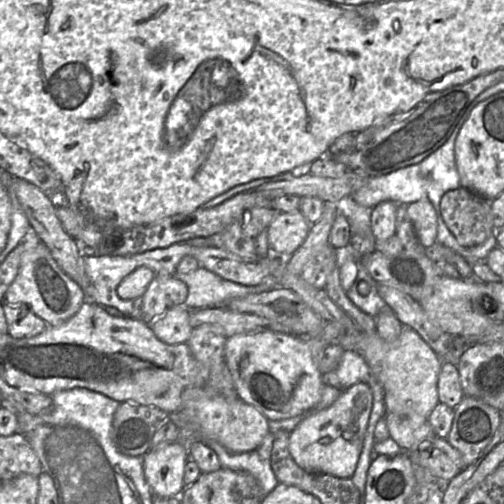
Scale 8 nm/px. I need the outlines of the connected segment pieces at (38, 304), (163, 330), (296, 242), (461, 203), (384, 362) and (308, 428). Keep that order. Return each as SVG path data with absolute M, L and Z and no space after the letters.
M41 242L22 255L18 274L7 289L3 303L25 305L48 325L56 326L75 315L85 300L81 287L61 269L49 248Z
M184 303L176 305L149 325L157 338L166 344L186 343L193 330L189 322L190 312Z
M280 212L267 227L269 250L279 255L292 255L305 241L311 224L301 213Z
M462 186L442 196L440 211L445 225L463 247L480 245L496 232L489 200Z
M403 325L399 337L388 342L376 332L339 335L331 343L351 350L364 358L383 390L386 411L411 421L428 421L439 403L438 376L443 360L413 328Z
M358 382L343 389L330 407L308 415L290 433L289 451L296 464L309 473L351 478L363 448L372 405L371 388Z

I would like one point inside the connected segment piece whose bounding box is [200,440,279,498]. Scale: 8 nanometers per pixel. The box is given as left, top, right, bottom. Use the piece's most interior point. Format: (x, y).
(251, 462)

